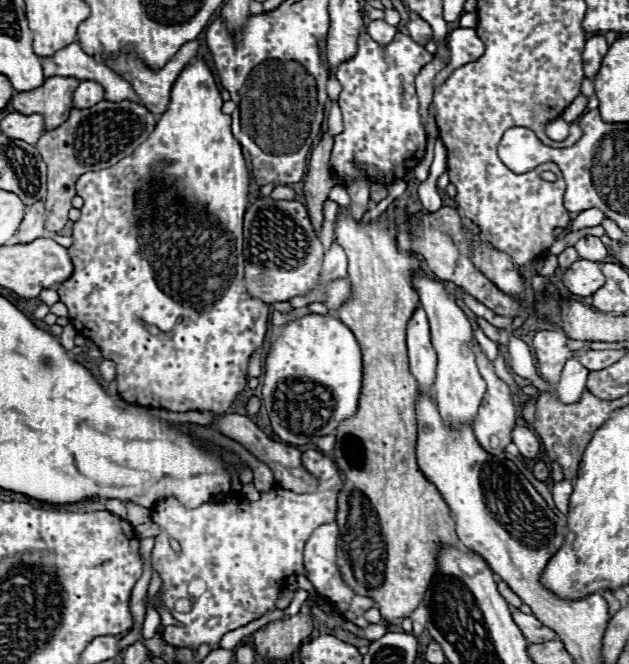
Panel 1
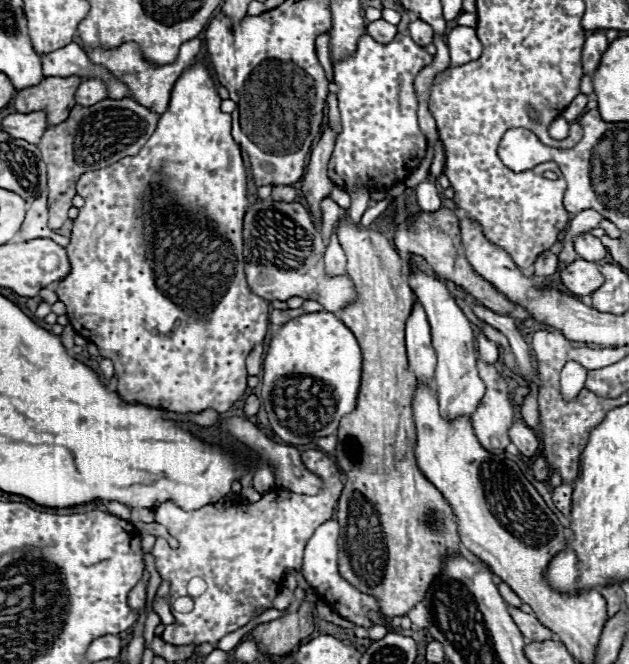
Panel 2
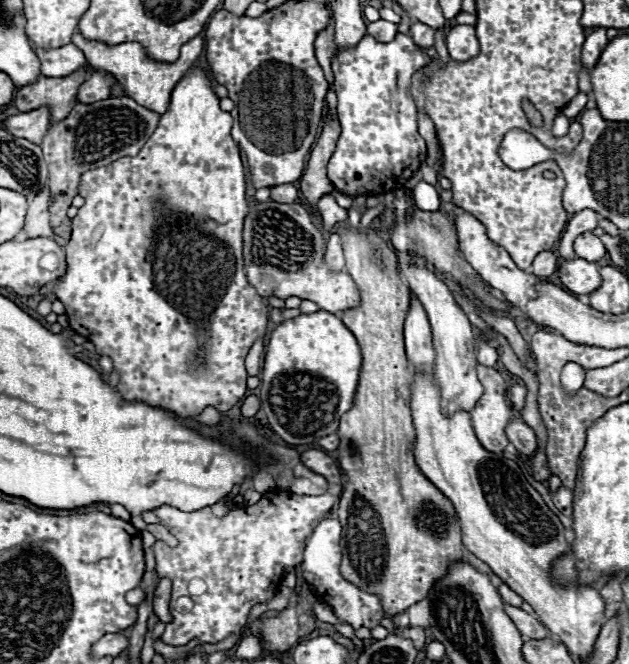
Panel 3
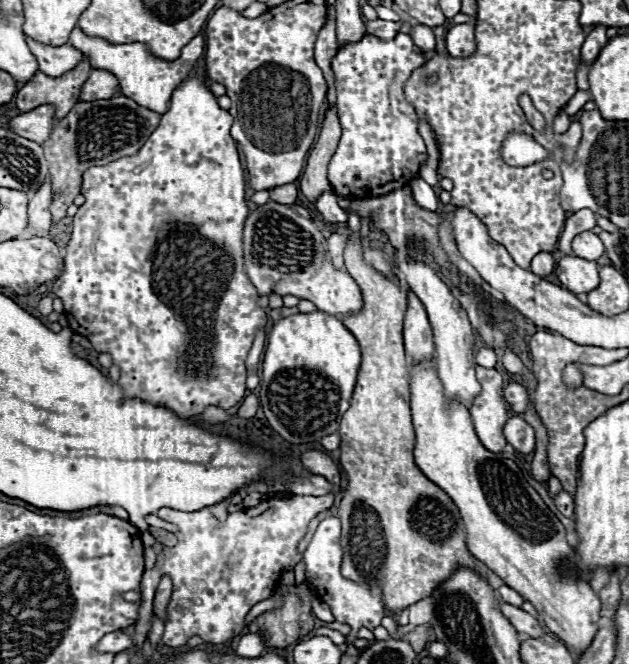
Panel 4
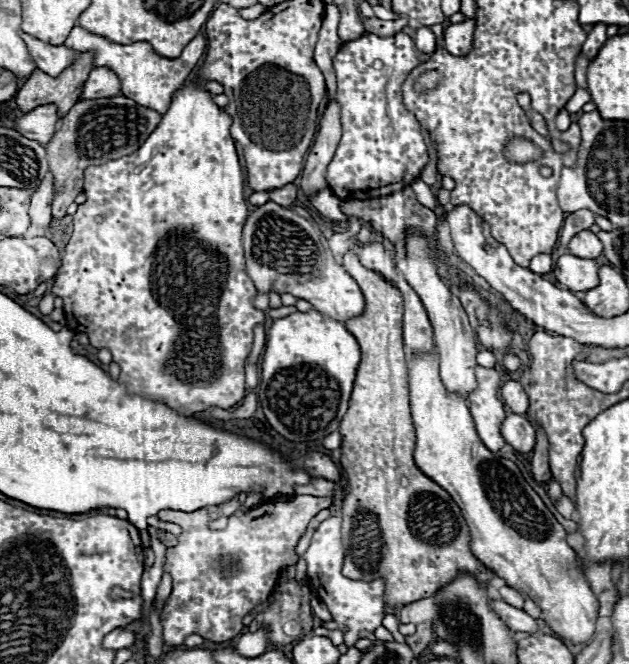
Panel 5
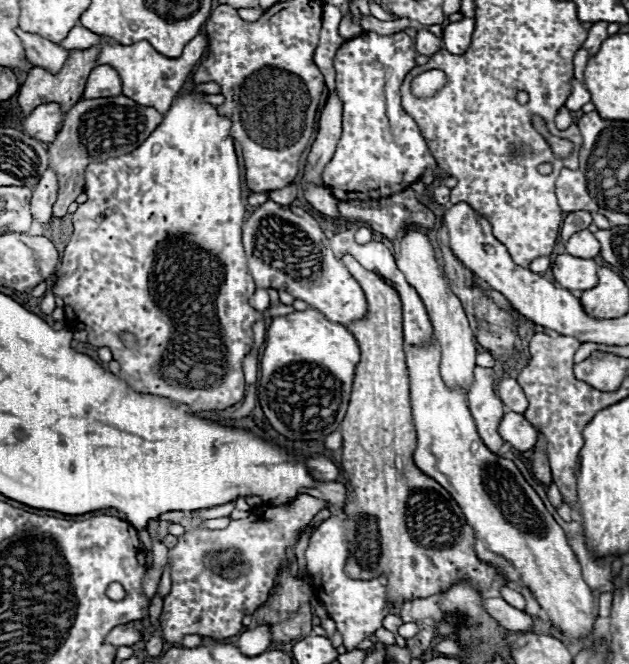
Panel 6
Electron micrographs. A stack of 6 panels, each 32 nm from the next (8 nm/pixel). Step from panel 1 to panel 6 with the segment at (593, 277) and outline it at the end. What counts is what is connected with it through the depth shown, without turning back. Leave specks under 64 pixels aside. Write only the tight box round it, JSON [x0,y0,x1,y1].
[552,254,598,290]

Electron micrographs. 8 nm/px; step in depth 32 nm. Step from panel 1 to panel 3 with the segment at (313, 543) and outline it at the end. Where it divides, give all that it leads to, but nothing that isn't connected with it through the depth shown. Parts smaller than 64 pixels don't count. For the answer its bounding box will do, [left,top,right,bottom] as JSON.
[304,518,384,630]

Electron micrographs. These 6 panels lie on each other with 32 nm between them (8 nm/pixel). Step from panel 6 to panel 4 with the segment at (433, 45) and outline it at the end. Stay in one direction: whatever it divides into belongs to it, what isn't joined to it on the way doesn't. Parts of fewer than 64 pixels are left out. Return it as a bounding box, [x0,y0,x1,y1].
[412,24,436,50]

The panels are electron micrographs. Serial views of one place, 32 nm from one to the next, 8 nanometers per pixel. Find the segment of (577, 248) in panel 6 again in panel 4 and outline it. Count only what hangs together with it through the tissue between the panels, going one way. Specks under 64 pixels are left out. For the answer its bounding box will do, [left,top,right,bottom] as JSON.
[572,232,604,260]

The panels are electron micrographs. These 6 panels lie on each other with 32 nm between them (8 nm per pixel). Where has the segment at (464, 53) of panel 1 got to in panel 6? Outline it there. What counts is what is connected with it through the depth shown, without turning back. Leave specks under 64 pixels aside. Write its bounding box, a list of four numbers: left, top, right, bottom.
[444,18,474,54]

